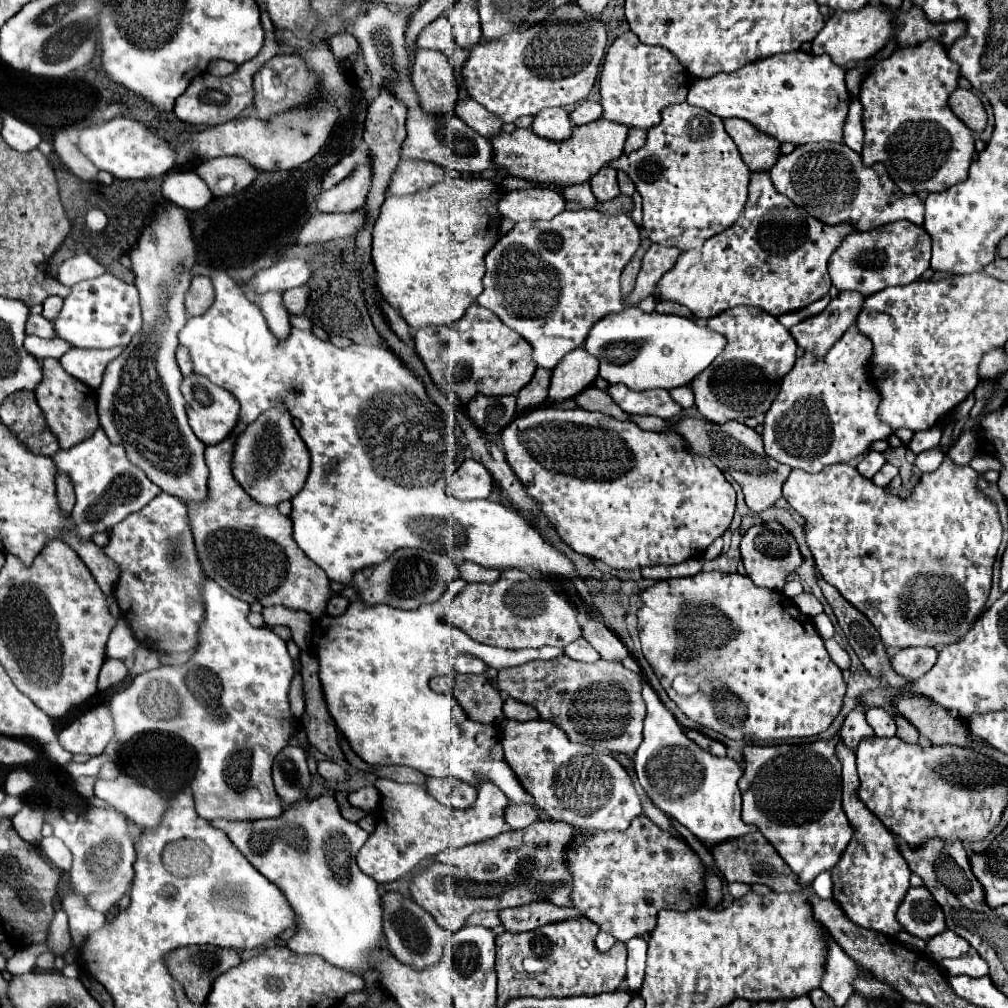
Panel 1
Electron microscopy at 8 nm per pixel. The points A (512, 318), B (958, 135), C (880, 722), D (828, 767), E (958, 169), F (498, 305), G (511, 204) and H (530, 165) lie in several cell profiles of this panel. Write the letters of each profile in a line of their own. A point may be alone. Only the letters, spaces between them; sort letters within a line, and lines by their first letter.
A F
B E
C
D
G
H

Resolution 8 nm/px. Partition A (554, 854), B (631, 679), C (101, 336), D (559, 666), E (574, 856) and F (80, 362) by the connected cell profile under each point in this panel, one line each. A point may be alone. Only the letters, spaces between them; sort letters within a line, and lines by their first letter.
A
B D
C
E
F

